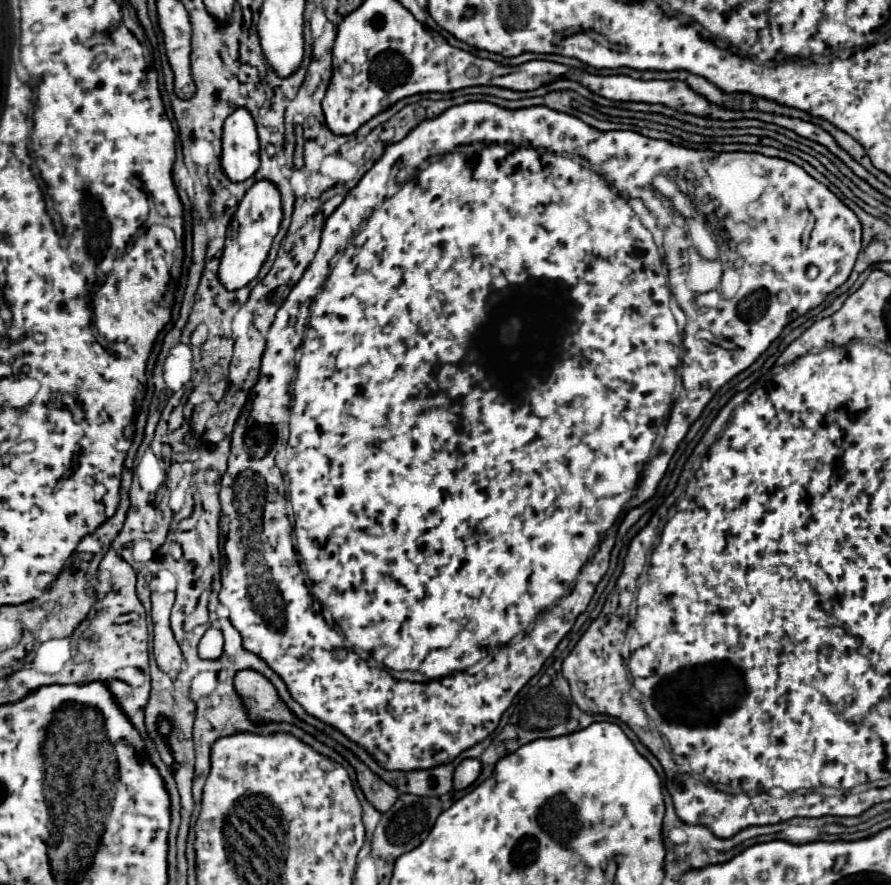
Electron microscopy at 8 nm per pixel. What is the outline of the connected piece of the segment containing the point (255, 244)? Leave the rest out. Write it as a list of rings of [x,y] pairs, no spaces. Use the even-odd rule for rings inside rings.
[[[256,181],[244,195],[244,199],[238,205],[238,211],[234,213],[228,229],[232,229],[232,233],[236,237],[230,237],[228,231],[228,239],[226,239],[226,247],[224,247],[224,255],[220,261],[220,281],[228,291],[240,289],[246,283],[250,283],[252,279],[258,277],[258,271],[262,267],[262,263],[266,261],[268,249],[280,229],[282,223],[282,201],[280,201],[280,191],[272,181]]]

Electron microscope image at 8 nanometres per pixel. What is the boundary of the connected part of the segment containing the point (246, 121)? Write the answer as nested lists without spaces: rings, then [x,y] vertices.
[[[236,109],[224,121],[220,157],[224,175],[232,183],[240,183],[252,177],[260,165],[258,149],[258,135],[252,115],[246,109]]]

